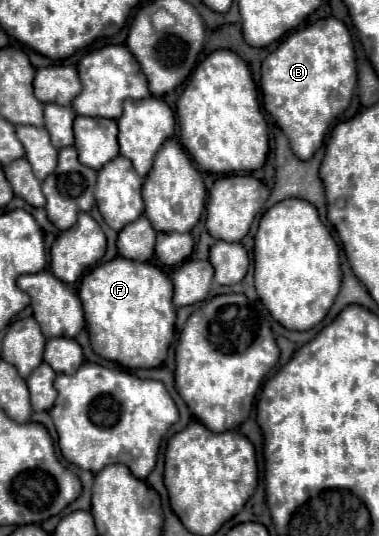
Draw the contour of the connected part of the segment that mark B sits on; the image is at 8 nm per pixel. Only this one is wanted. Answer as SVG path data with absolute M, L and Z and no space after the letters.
M333 16L287 34L261 66L265 110L289 136L291 150L299 160L311 160L311 156L323 146L327 130L351 104L355 86L357 64L351 34L347 26Z

